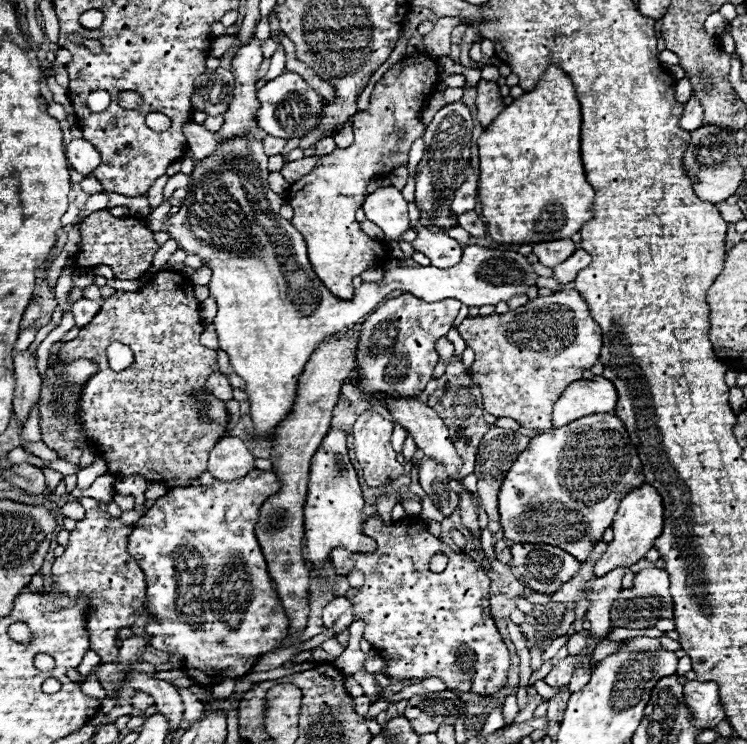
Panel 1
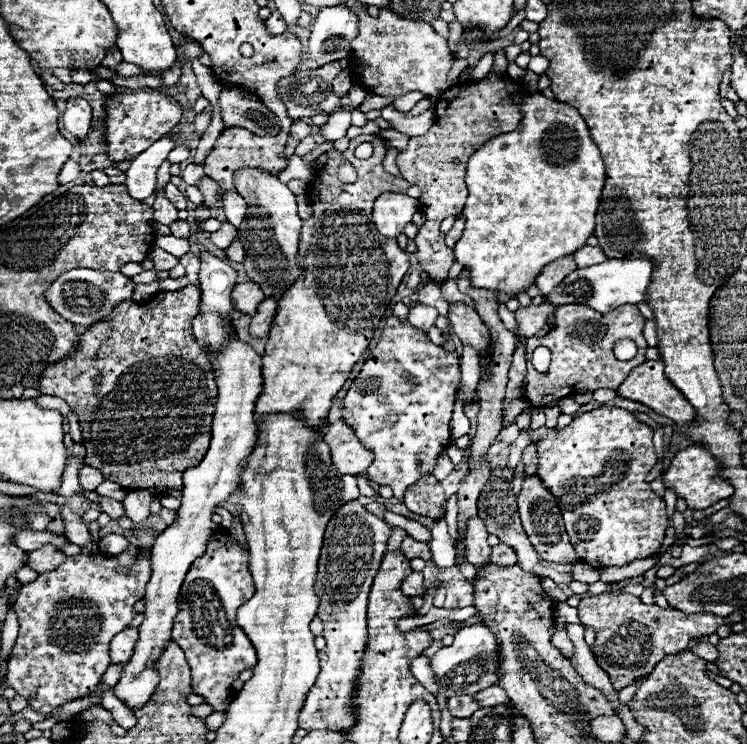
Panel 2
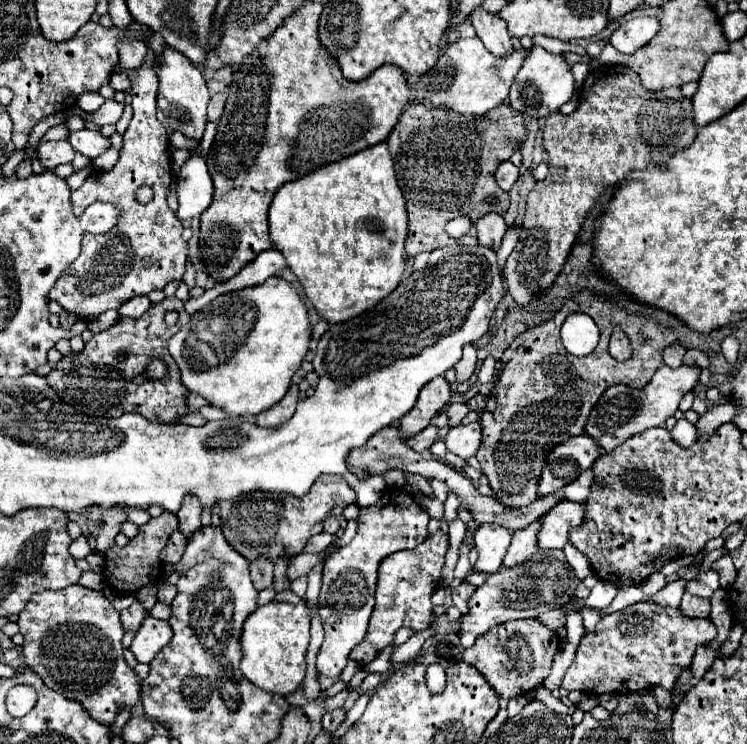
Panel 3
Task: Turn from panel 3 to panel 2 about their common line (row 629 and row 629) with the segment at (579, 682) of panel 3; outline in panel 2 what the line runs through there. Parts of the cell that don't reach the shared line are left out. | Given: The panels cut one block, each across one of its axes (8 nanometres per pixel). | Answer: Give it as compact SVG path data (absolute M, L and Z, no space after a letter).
M602 592L602 594L596 594L596 596L584 596L580 600L578 614L580 614L580 620L582 620L584 626L592 626L596 630L596 642L592 646L592 652L594 652L600 668L610 674L610 680L612 680L616 690L622 690L622 688L630 686L634 680L650 674L652 668L660 662L660 658L684 650L694 636L714 634L718 626L728 624L727 617L716 616L716 614L710 614L710 612L686 614L686 612L680 612L680 610L673 608L664 609L656 604L644 604L644 602L640 602L638 596L624 594L624 592Z

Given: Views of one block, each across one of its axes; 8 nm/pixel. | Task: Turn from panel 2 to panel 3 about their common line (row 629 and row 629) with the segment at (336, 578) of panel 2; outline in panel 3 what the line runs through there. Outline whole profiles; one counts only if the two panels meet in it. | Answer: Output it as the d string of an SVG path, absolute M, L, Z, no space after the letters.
M386 488L374 506L362 510L360 526L348 546L336 550L324 562L322 588L318 604L320 618L324 624L324 642L318 650L318 672L330 678L338 678L348 662L350 650L366 636L368 620L374 608L376 570L382 558L392 552L416 548L428 536L428 514L418 502L402 488Z

